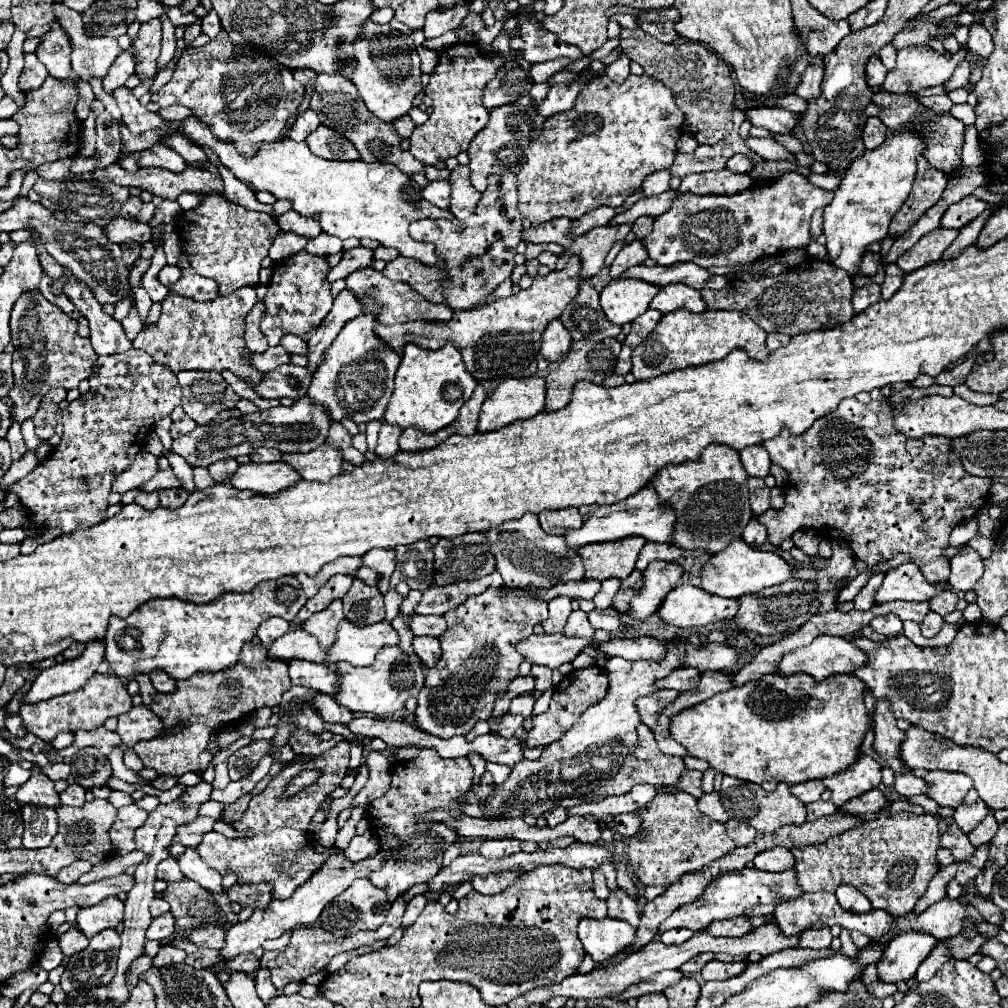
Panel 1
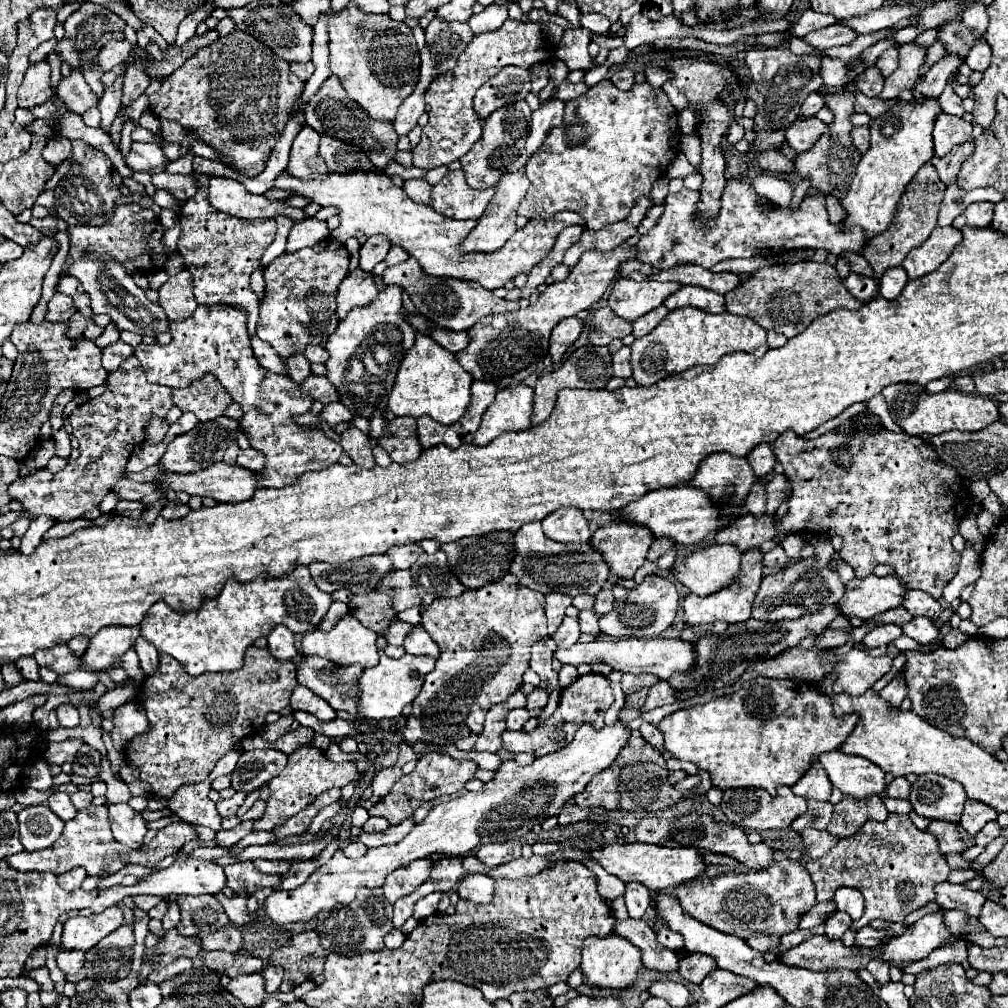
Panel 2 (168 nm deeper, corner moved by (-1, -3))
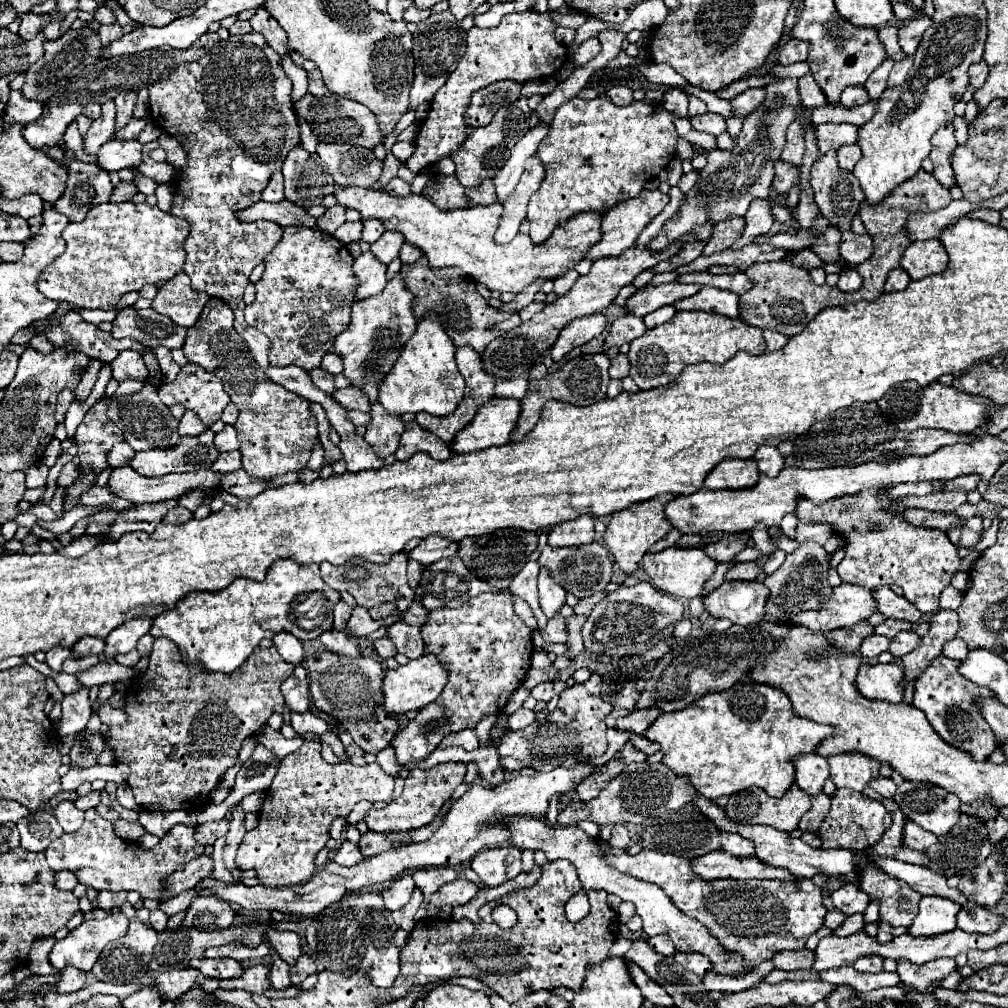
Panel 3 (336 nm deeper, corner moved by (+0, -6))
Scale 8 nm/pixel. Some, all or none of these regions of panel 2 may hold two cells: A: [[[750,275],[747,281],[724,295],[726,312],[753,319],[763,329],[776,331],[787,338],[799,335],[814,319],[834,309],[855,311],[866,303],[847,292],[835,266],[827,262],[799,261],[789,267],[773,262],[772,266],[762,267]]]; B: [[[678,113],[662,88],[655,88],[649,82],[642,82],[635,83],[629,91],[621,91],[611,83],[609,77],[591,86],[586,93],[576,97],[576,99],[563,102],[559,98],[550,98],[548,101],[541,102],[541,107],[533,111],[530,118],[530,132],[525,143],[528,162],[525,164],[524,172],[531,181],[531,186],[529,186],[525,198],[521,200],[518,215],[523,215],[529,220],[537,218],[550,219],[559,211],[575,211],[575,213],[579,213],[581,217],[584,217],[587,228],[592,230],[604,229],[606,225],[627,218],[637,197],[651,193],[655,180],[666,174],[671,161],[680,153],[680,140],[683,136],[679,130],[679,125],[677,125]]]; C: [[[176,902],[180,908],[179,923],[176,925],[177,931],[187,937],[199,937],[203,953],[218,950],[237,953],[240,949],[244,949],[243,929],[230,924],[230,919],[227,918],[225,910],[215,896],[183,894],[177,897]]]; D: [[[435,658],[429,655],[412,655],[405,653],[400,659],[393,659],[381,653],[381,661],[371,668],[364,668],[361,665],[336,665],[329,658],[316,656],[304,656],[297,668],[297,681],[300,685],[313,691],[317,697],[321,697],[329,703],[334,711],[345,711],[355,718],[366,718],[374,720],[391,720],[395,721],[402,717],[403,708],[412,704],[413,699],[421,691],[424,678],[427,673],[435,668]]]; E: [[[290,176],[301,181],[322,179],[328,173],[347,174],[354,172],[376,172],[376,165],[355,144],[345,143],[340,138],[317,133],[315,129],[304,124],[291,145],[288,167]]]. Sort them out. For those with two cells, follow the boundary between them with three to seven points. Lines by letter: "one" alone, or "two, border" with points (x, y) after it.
A: one
B: two, border (564, 102), (562, 120), (546, 135), (540, 146), (528, 159)
C: two, border (230, 925), (210, 933), (204, 933), (199, 937)
D: two, border (364, 668), (358, 680), (359, 696), (357, 700), (357, 709), (362, 717)
E: two, border (320, 134), (317, 147), (318, 154), (330, 172)

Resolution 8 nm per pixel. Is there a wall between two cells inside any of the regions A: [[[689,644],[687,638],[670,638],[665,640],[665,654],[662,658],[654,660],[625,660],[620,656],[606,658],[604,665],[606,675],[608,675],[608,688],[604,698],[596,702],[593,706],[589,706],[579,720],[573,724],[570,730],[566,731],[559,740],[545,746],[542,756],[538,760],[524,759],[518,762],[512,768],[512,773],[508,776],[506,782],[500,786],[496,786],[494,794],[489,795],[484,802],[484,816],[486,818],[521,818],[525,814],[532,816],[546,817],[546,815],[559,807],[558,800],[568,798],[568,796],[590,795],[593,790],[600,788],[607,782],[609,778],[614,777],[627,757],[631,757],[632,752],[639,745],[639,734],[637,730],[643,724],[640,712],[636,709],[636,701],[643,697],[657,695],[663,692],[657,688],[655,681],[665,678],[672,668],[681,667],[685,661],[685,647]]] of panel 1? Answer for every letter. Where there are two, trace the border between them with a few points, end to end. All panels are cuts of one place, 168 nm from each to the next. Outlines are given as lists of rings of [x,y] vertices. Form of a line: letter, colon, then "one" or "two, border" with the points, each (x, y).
A: one

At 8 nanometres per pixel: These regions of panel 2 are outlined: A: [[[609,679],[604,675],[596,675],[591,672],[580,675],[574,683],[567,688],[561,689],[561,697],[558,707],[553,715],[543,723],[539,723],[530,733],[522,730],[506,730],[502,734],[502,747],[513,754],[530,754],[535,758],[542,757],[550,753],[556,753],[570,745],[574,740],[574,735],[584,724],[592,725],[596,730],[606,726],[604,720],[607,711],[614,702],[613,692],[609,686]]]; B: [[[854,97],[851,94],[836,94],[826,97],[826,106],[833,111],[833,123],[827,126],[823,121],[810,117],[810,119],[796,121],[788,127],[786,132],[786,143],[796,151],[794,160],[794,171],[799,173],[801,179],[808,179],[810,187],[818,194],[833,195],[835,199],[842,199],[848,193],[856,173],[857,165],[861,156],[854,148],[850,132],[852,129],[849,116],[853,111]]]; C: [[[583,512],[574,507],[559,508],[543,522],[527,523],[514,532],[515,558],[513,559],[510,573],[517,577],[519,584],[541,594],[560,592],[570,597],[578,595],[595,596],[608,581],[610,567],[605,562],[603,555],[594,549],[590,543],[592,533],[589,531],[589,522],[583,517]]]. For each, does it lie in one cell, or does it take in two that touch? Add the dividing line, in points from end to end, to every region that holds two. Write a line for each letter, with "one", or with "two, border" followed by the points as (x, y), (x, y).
A: one
B: two, border (827, 126), (823, 134), (810, 148), (798, 154)
C: two, border (542, 522), (542, 532), (552, 540), (557, 540), (561, 543), (589, 541)

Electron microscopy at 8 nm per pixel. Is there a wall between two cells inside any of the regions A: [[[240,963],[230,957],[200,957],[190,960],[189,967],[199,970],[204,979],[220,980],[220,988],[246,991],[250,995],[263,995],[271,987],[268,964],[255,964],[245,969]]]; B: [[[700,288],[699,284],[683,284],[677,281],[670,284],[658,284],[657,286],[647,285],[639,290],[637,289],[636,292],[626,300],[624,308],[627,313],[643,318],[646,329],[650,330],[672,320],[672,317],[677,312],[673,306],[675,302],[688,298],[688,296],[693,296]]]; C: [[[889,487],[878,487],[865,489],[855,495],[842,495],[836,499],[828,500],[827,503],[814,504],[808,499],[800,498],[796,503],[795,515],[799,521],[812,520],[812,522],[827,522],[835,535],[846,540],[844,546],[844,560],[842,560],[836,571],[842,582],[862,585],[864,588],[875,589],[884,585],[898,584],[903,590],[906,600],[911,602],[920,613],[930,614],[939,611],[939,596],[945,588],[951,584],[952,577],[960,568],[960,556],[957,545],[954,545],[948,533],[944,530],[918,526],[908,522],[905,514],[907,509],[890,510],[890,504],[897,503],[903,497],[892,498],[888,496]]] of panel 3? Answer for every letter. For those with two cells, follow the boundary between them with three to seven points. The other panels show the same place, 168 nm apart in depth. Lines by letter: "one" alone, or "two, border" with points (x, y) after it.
A: two, border (244, 968), (238, 976), (222, 978), (220, 980)
B: two, border (672, 305), (667, 304), (658, 307), (642, 317)
C: one

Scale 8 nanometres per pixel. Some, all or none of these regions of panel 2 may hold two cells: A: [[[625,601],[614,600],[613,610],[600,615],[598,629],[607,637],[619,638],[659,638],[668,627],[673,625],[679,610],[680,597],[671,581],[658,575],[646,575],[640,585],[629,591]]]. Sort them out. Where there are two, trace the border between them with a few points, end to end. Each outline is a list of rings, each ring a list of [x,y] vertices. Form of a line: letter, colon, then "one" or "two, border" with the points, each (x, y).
A: one

